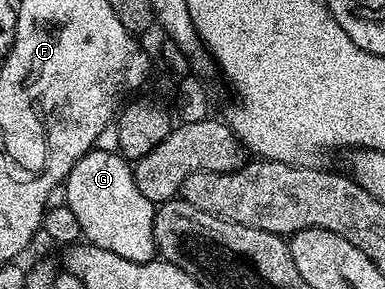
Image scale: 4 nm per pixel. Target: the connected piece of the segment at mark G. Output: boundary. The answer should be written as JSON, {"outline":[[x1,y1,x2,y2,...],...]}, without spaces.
{"outline":[[96,148,88,150,71,168,71,172,65,177,64,186,67,190,66,206,71,208,71,212,75,212,86,243,107,248,115,252,115,256,123,256,123,260,151,262,158,257,159,251,153,235,155,203,147,200,143,192,139,192,139,184,135,184,133,179,133,166,120,153]]}

